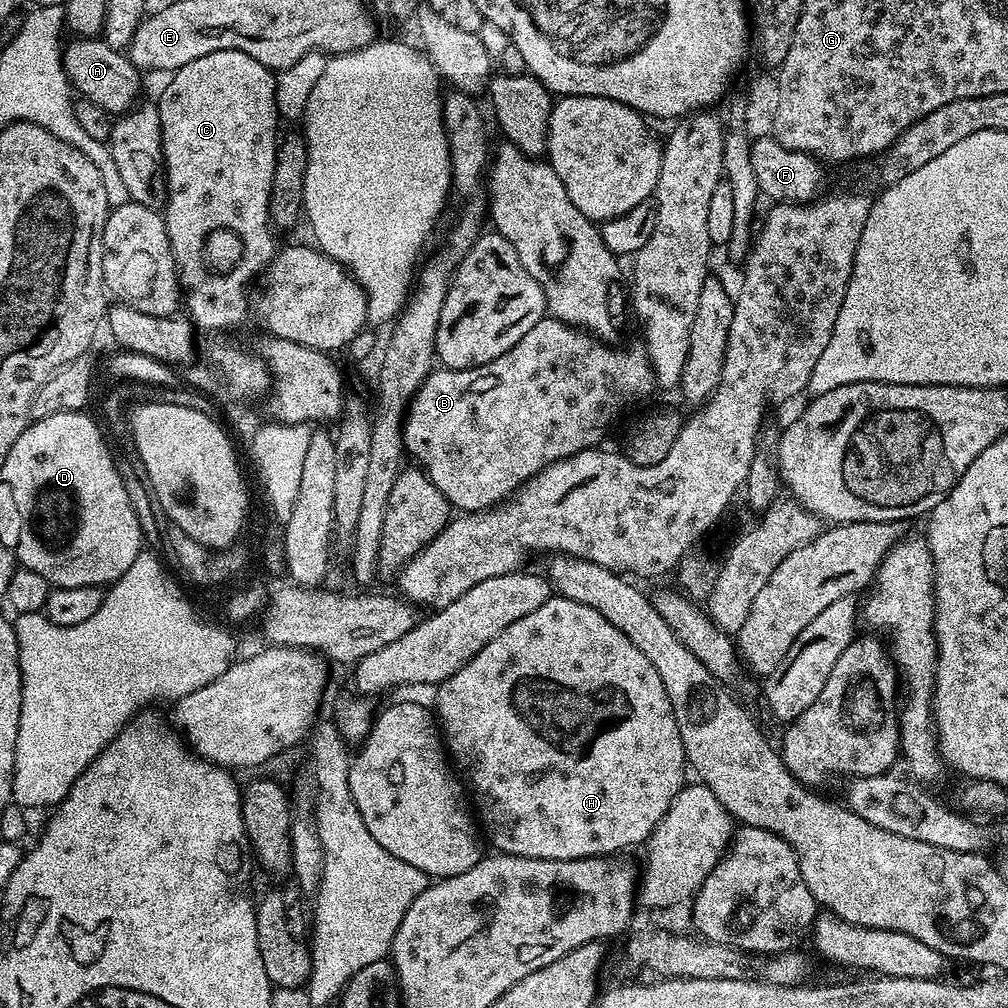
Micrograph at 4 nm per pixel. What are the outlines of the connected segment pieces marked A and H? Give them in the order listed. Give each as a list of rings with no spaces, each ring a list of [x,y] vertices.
[[[72,38],[69,44],[67,41],[62,55],[64,57],[64,75],[68,77],[71,87],[77,93],[80,91],[79,95],[81,97],[87,98],[87,100],[94,102],[98,106],[102,106],[104,112],[109,114],[123,114],[141,99],[141,69],[136,68],[132,59],[123,51],[110,47],[102,38]]]
[[[550,598],[542,606],[538,606],[534,614],[526,614],[526,618],[518,618],[518,622],[510,622],[510,626],[502,630],[502,634],[486,642],[486,646],[482,646],[482,650],[478,650],[478,654],[470,658],[468,664],[461,666],[448,680],[443,680],[437,690],[434,712],[438,717],[443,743],[451,753],[451,763],[458,769],[459,775],[470,789],[471,803],[478,813],[483,831],[488,831],[488,836],[496,847],[493,849],[505,856],[543,860],[581,860],[620,854],[623,853],[620,852],[623,848],[632,848],[635,844],[643,845],[666,814],[666,810],[670,810],[674,798],[686,783],[684,777],[686,761],[682,738],[678,734],[678,722],[674,718],[670,698],[666,698],[666,686],[662,686],[662,678],[658,678],[658,670],[650,666],[646,654],[642,654],[642,650],[638,650],[634,642],[630,642],[630,646],[626,648],[628,656],[616,654],[616,666],[604,668],[602,674],[592,674],[592,672],[584,674],[584,672],[568,670],[566,658],[560,654],[562,638],[558,636],[558,620],[556,620],[558,614],[554,614],[554,610],[562,608],[564,603],[563,599]]]

